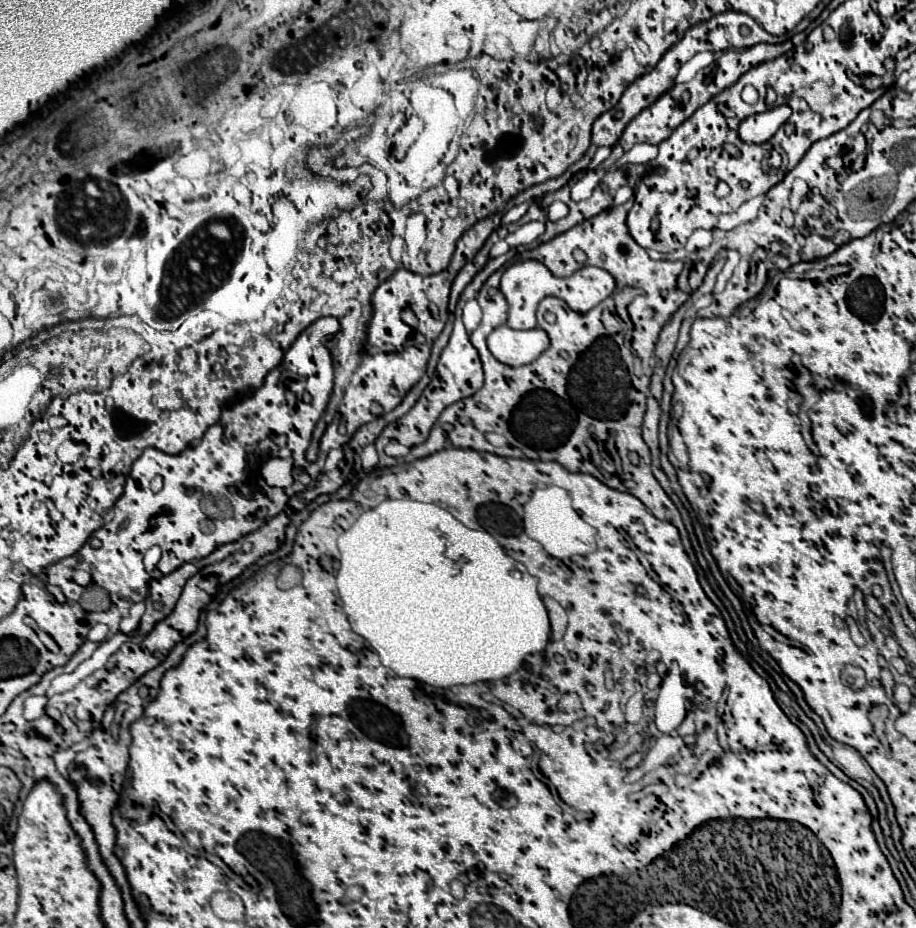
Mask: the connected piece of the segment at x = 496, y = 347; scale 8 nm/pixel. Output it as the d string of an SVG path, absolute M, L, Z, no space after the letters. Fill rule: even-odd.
M496 327L488 335L490 353L510 367L532 363L548 345L548 335L542 329L516 331L510 327Z

